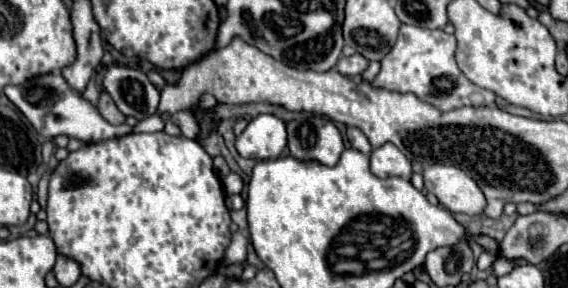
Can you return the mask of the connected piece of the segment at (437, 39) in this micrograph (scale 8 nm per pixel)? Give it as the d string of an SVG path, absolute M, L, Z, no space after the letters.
M401 26L399 38L391 52L381 60L381 72L373 80L375 88L385 88L393 92L413 92L421 100L435 104L437 108L451 110L463 106L493 106L495 94L483 90L469 82L455 62L455 36L445 34L443 30L429 30L419 26Z

